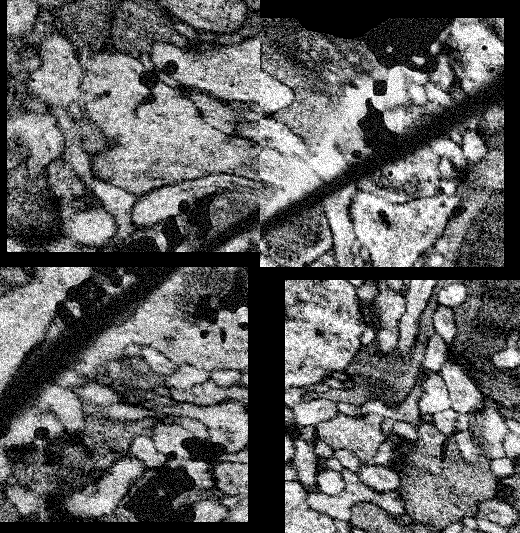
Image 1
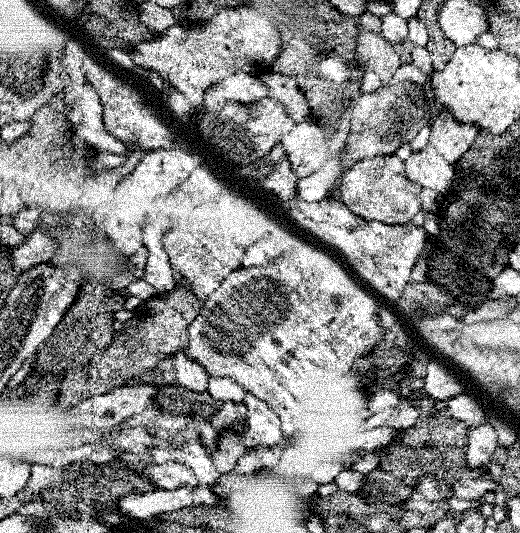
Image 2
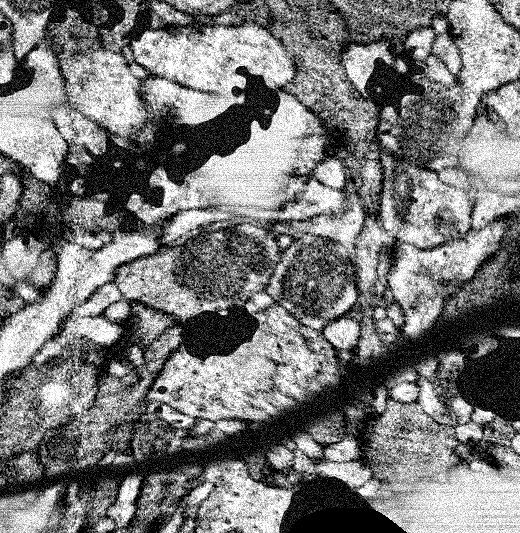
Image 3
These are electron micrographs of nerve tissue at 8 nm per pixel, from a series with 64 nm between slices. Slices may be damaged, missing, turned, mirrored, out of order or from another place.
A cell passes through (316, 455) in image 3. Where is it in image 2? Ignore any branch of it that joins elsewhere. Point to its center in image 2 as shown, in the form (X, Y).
(327, 472)

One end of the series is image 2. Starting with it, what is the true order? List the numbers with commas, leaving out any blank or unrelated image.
2, 1, 3

